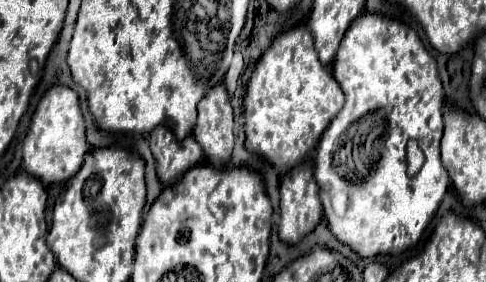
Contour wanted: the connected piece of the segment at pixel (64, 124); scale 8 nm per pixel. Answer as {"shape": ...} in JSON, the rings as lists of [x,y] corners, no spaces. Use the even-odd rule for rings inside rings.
{"shape":[[[54,85],[44,93],[30,119],[30,129],[26,133],[22,151],[24,171],[38,177],[44,185],[62,183],[76,175],[84,161],[84,155],[90,151],[90,145],[86,141],[86,125],[80,111],[78,95],[70,87]]]}

